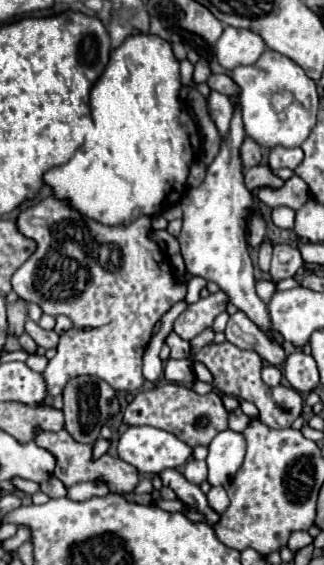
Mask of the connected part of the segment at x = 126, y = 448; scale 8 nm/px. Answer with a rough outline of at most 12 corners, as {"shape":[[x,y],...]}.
{"shape":[[129,426],[117,454],[141,474],[179,468],[191,448],[175,434]]}

